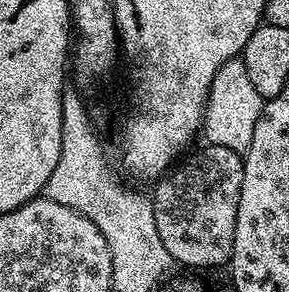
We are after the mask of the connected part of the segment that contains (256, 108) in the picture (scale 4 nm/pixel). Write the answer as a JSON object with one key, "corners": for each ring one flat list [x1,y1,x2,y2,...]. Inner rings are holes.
{"corners":[[241,58,224,62,220,70,212,78,212,84,206,95,206,111,202,114,201,135,206,144,228,146,232,150,245,153,252,142,252,134,256,134,256,122,262,113,263,98,256,94,252,81,248,78,248,70,244,70]]}

